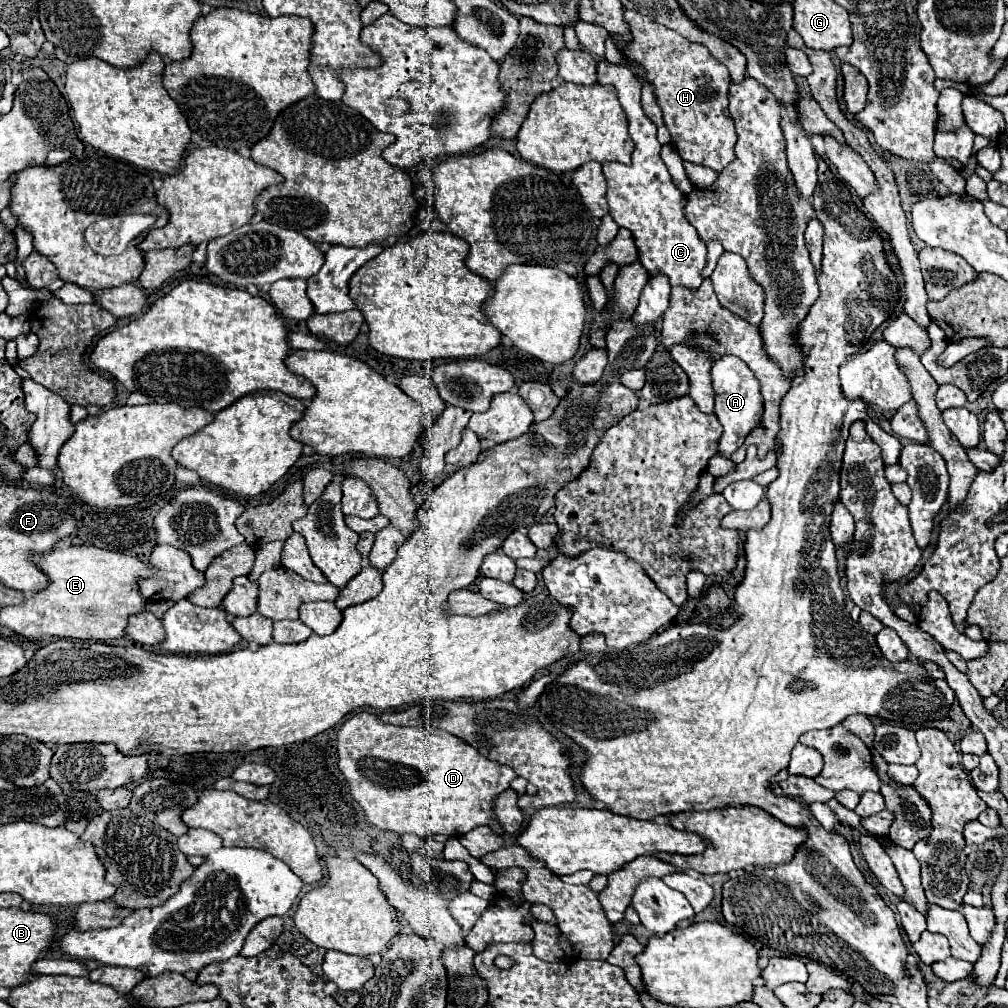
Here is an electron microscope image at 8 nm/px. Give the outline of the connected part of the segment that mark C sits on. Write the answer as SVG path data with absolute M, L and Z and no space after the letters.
M607 60L597 62L597 82L611 84L617 90L619 104L625 110L629 122L629 136L635 144L631 154L631 164L619 162L603 162L603 174L607 178L607 204L611 218L631 230L635 244L639 248L639 262L647 270L651 278L657 274L665 274L671 286L687 286L699 288L703 282L703 268L707 264L707 248L699 238L697 230L685 218L685 202L687 196L673 184L667 166L663 164L657 142L657 128L645 116L641 108L641 82L633 76L633 72L625 66L615 66Z

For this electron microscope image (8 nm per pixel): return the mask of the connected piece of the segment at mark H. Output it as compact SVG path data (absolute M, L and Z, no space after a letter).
M625 10L625 24L633 36L631 44L623 36L613 36L611 40L645 72L661 106L671 144L683 160L721 172L735 160L733 146L737 142L735 126L727 110L727 92L731 86L727 68L717 62L703 44L693 44L635 10Z

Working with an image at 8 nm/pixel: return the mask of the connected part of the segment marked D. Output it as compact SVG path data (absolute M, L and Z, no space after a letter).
M359 710L341 724L337 732L337 750L339 770L349 782L351 796L365 810L369 824L397 834L415 834L423 840L435 834L459 838L481 824L489 824L497 834L503 834L501 826L497 826L497 820L493 818L491 808L493 798L509 788L515 772L509 766L487 760L473 746L461 742L457 736L433 726L411 728L385 724L375 714Z

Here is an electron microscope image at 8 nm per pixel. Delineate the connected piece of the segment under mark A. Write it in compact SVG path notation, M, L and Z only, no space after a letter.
M723 356L713 364L713 368L711 368L711 386L713 386L713 392L715 392L713 412L715 412L717 420L721 422L721 426L723 426L723 434L721 434L721 440L719 440L717 454L727 458L743 444L749 430L759 424L761 414L763 414L763 398L761 398L759 382L757 382L755 374L737 356Z

